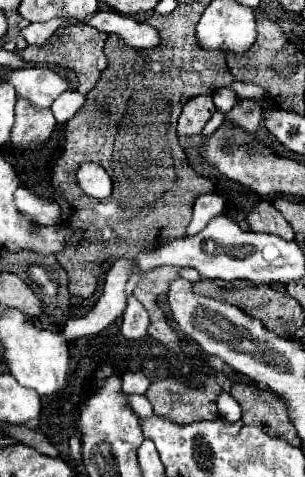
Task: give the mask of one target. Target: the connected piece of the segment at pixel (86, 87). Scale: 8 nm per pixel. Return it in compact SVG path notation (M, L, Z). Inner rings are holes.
M73 24L71 28L65 26L65 28L59 28L53 38L49 42L45 42L43 46L27 46L23 50L23 60L29 64L29 66L37 66L37 62L41 66L45 64L55 64L55 66L61 66L61 68L69 68L77 74L77 80L79 80L79 86L77 86L77 92L81 94L87 94L99 80L101 72L107 68L107 58L103 54L103 44L105 44L107 36L103 32L97 32L95 28L87 26L87 24Z

